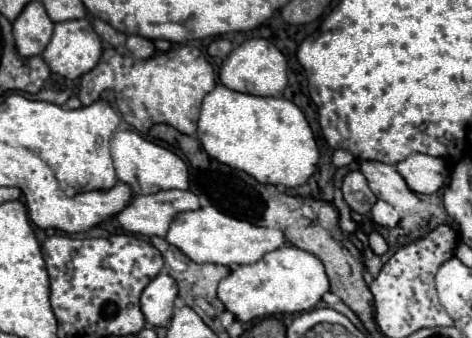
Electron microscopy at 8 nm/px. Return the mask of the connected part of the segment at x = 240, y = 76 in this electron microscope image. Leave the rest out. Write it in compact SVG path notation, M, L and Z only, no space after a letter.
M251 39L251 41L241 43L235 51L229 53L229 57L225 59L219 71L219 79L225 87L239 93L275 97L275 95L281 95L287 85L287 59L267 39Z

